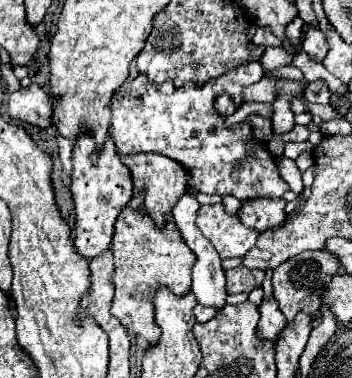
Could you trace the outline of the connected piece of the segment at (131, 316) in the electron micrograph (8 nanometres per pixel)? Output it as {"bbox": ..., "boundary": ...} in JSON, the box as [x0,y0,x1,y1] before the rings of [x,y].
{"bbox":[112,207,194,343],"boundary":[[[124,207],[114,223],[114,237],[112,237],[112,255],[114,255],[114,265],[116,265],[116,273],[114,273],[114,301],[112,301],[112,315],[118,317],[118,321],[132,329],[134,333],[138,333],[140,337],[144,337],[148,343],[154,343],[154,339],[158,339],[158,327],[154,327],[154,293],[158,291],[158,287],[166,285],[170,291],[176,291],[178,295],[184,295],[184,291],[190,289],[190,273],[194,267],[194,253],[186,247],[186,243],[182,241],[180,231],[174,225],[172,215],[166,215],[166,223],[164,227],[158,227],[152,223],[152,219],[142,211],[142,209],[130,209]]]}

